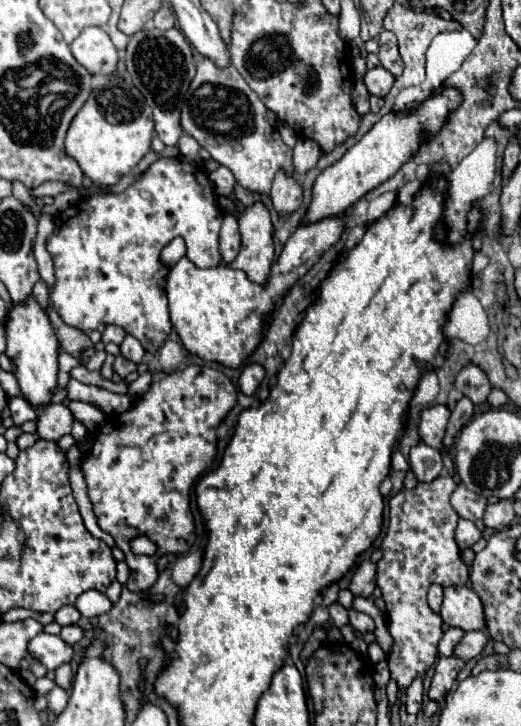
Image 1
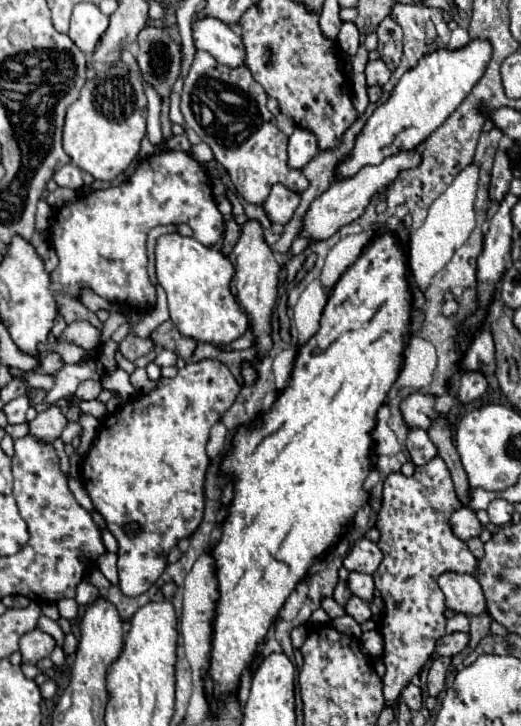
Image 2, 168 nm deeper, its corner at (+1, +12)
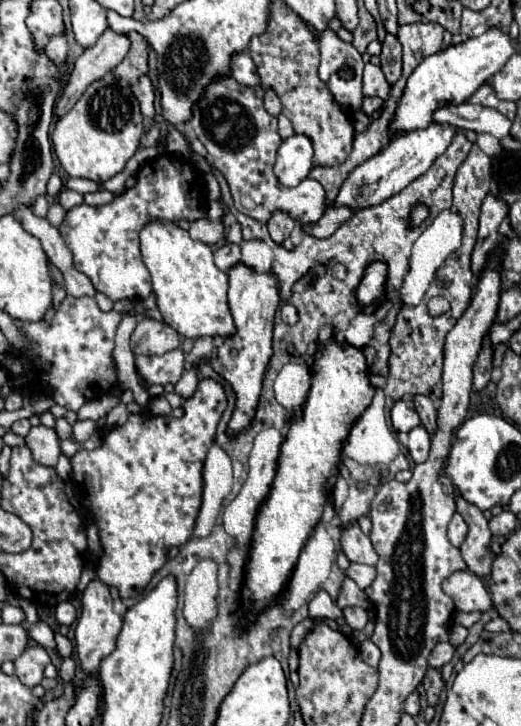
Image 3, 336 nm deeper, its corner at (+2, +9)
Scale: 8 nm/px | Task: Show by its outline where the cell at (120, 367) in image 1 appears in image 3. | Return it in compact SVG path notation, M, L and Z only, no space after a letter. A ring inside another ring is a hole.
M143 317L131 335L131 351L135 355L163 355L177 347L177 331L173 331L173 327L163 321L155 321L149 317Z

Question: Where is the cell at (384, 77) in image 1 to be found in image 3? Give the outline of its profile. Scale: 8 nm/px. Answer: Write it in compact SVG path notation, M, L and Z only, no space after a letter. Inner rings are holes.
M367 63L363 73L363 93L365 97L381 97L383 101L389 97L389 83L381 71L381 67Z

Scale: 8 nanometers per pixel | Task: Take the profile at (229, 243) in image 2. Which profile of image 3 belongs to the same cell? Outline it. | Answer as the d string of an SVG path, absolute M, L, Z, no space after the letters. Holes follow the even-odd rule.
M225 243L223 247L217 249L215 253L215 265L221 269L221 271L229 271L229 267L235 267L237 263L241 261L241 249L239 245L233 245L233 243Z

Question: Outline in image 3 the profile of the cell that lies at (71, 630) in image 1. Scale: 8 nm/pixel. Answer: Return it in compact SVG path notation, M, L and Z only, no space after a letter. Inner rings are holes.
M63 659L63 665L59 669L59 677L63 683L69 683L73 679L73 673L75 673L75 661L73 659Z

